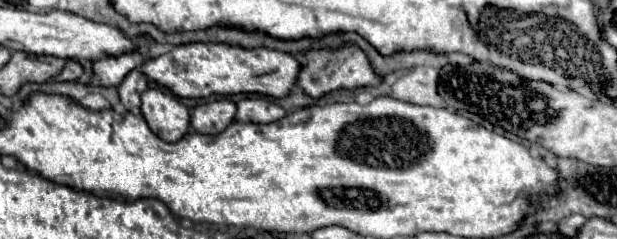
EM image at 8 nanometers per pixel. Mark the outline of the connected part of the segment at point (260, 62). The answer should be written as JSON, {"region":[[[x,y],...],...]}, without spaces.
{"region":[[[188,43],[186,47],[164,53],[156,59],[148,59],[142,65],[142,73],[160,87],[170,89],[178,97],[208,97],[208,95],[236,95],[236,93],[260,93],[268,97],[286,97],[296,83],[300,63],[282,51],[256,47],[242,49],[238,45],[224,43]]]}

